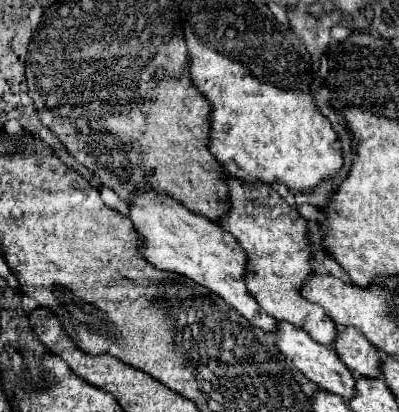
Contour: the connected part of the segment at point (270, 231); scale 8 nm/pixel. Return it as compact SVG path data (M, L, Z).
M224 176L224 184L228 186L230 210L220 216L218 226L238 238L238 244L248 256L244 274L248 292L276 320L286 320L306 330L320 344L332 344L336 324L320 306L308 302L300 294L300 286L306 276L312 274L308 264L310 246L306 240L306 220L298 214L296 206L278 196L270 184L260 180L256 180L256 184L248 184L236 176Z

